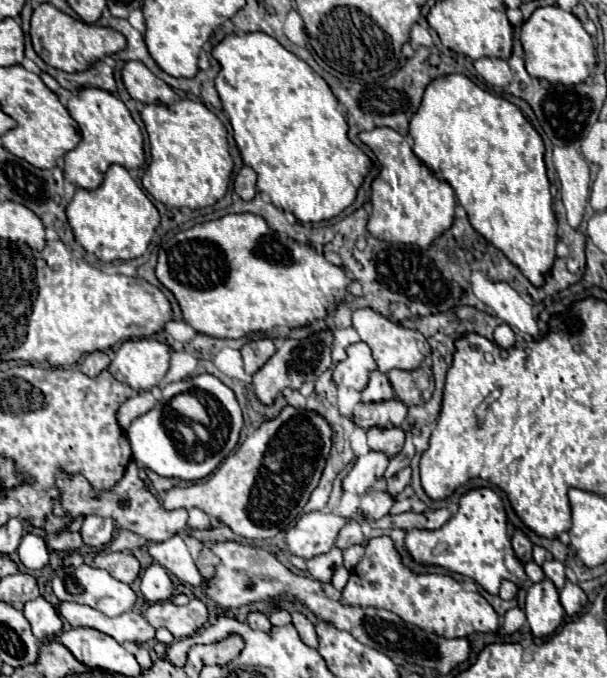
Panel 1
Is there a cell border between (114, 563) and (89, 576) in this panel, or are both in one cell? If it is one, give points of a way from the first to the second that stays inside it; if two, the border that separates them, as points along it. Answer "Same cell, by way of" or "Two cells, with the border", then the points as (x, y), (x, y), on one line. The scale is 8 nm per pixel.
Two cells, with the border (91, 563), (96, 568), (109, 572), (116, 580), (121, 580), (130, 585)

